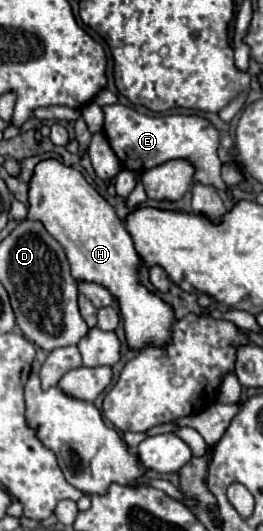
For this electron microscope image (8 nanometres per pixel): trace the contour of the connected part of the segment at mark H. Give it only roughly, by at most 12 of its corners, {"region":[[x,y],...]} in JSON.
{"region":[[41,161],[29,219],[77,281],[117,299],[127,347],[171,341],[173,307],[139,281],[141,257],[85,177]]}

